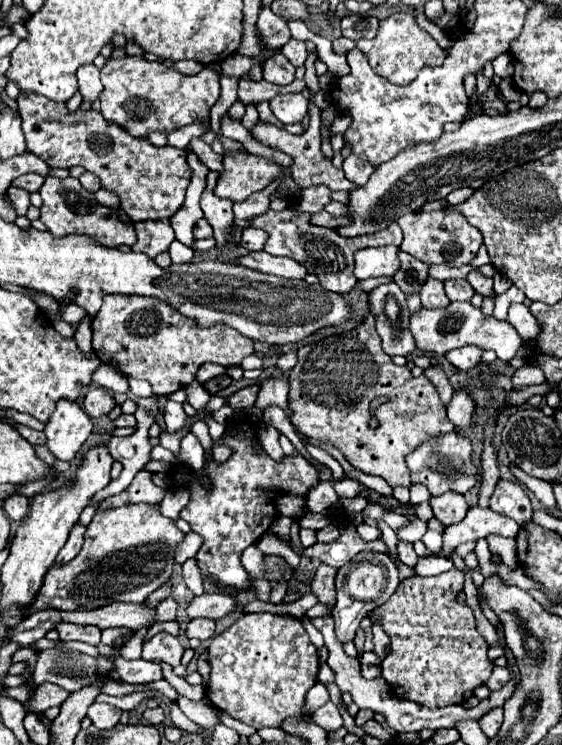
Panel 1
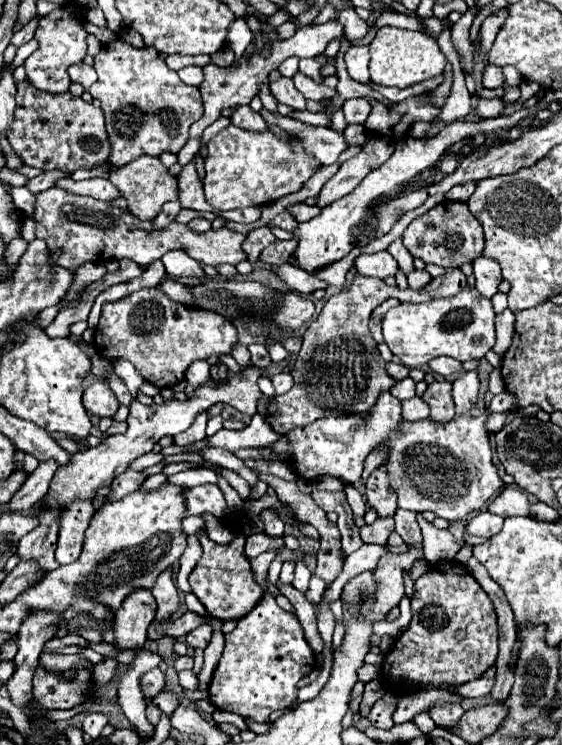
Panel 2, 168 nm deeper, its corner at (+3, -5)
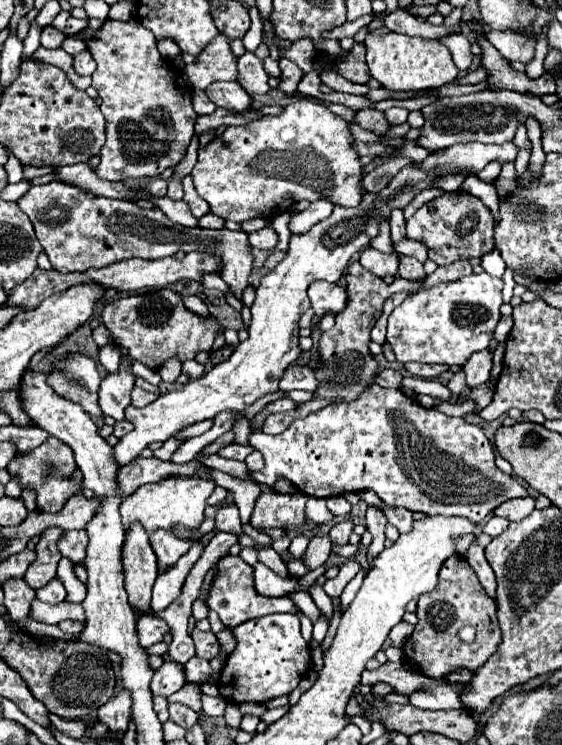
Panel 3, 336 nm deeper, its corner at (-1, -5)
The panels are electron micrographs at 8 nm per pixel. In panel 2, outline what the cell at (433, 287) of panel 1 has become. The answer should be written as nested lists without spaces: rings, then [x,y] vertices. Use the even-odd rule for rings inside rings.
[[[412,271],[412,273],[408,275],[408,285],[410,285],[414,291],[420,291],[420,289],[426,287],[430,281],[432,281],[432,277],[430,277],[428,271]]]

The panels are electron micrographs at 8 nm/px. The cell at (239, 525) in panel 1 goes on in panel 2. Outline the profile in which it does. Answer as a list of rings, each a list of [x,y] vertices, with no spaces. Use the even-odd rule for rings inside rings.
[[[200,529],[198,539],[202,543],[204,555],[198,561],[198,565],[194,567],[194,571],[190,573],[188,581],[192,591],[196,593],[196,597],[202,601],[202,605],[206,607],[206,611],[216,617],[216,619],[240,619],[246,613],[250,613],[256,605],[256,601],[260,601],[260,587],[256,585],[256,579],[252,579],[252,569],[248,565],[248,559],[244,555],[244,543],[246,543],[246,535],[244,533],[236,533],[234,541],[228,545],[220,545],[216,541],[212,541],[206,535],[206,529]]]

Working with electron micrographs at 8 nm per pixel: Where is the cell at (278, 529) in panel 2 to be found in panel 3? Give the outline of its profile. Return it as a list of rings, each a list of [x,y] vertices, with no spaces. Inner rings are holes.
[[[276,613],[244,621],[232,629],[238,639],[236,649],[228,655],[218,687],[226,701],[266,703],[274,697],[292,693],[302,677],[310,671],[310,647],[300,635],[300,619],[288,613]]]

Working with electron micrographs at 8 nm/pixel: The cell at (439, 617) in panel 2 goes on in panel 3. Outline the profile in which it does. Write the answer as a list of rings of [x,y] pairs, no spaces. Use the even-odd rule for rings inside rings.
[[[452,555],[448,561],[444,561],[442,569],[440,569],[440,581],[438,587],[426,595],[420,595],[418,599],[418,625],[412,633],[412,637],[406,641],[406,645],[402,647],[404,651],[404,661],[414,667],[416,671],[424,671],[430,677],[444,677],[444,673],[452,673],[458,669],[478,669],[480,665],[484,665],[488,661],[488,657],[496,651],[496,647],[500,645],[500,627],[496,621],[496,603],[492,597],[488,597],[488,593],[484,591],[484,587],[480,585],[474,569],[468,565],[468,561],[462,555]],[[472,625],[476,629],[476,639],[472,643],[462,643],[458,639],[458,631],[460,627]]]

